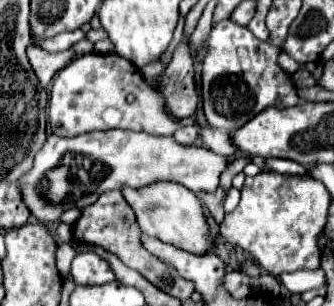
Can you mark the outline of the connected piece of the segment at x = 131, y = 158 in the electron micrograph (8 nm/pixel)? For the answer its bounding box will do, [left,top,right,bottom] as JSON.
[21,129,227,223]

